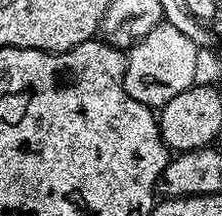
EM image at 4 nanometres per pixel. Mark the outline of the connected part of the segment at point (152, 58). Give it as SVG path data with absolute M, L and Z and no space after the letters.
M165 24L152 28L148 36L134 43L126 60L126 91L128 96L141 98L144 105L151 108L161 108L166 105L166 99L180 96L182 90L192 85L192 80L198 74L198 54L200 48L188 40L176 28Z

